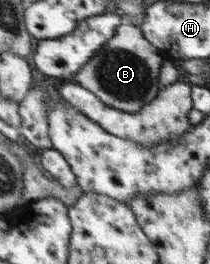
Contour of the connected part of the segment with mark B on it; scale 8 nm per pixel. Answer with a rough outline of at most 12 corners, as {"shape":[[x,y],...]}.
{"shape":[[122,23],[74,78],[137,113],[162,90],[166,60]]}

